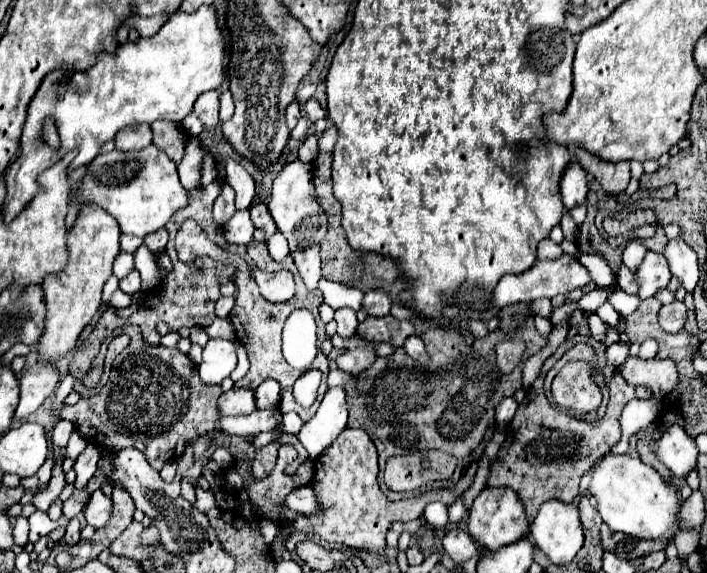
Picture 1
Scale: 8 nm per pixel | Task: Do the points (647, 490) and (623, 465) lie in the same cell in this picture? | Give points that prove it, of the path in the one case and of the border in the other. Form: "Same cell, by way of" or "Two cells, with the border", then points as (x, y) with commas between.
Same cell, by way of (637, 477)

